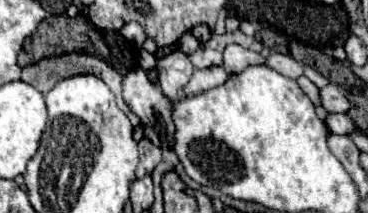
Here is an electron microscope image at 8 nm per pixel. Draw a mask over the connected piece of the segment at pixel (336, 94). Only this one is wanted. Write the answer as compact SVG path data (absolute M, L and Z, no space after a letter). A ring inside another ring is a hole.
M327 84L319 90L321 106L331 112L347 112L351 108L351 102L345 98L345 90L337 84Z

